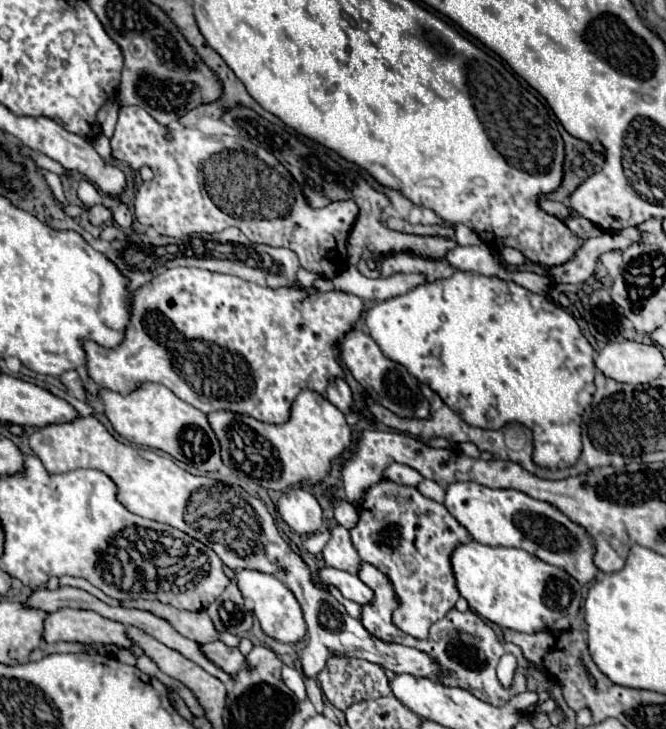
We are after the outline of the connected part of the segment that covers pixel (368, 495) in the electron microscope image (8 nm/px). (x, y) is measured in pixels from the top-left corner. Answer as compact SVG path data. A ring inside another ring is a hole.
M388 479L378 481L364 493L358 515L360 515L358 523L350 529L352 545L358 551L362 561L374 565L390 579L398 601L398 607L392 613L392 623L400 631L416 639L428 639L430 625L442 619L460 597L452 575L452 567L450 567L450 553L454 551L456 545L466 543L470 539L468 531L448 513L448 509L442 503L424 497L416 487L396 485L394 481L388 481Z

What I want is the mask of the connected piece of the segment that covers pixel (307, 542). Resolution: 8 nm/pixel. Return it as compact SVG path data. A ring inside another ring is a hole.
M324 529L324 531L320 531L320 533L302 536L302 541L304 548L308 553L312 553L312 555L320 555L322 547L324 547L326 541L328 541L328 531Z

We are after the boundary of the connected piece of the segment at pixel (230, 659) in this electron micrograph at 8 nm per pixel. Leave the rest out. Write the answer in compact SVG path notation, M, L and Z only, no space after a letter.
M212 641L212 643L202 643L200 645L202 653L216 665L220 667L224 673L228 675L234 675L238 673L240 669L244 669L246 661L244 661L244 655L234 649L234 647L226 647L222 641Z

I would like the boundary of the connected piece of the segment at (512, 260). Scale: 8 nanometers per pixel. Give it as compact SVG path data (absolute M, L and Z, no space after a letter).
M504 247L500 251L500 257L504 263L508 265L532 265L532 261L528 261L518 249L512 249L512 247Z

